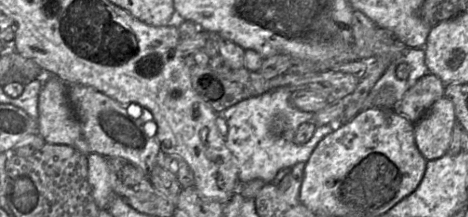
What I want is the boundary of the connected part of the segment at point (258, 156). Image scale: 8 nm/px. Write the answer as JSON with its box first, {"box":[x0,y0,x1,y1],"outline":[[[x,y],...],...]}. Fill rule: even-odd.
{"box":[219,88,334,187],"outline":[[[278,88],[276,90],[273,90],[273,91],[270,91],[270,92],[267,92],[263,95],[260,95],[260,96],[256,96],[256,97],[253,97],[253,98],[250,98],[250,99],[247,99],[247,100],[243,100],[239,103],[237,103],[236,105],[226,109],[224,112],[222,113],[219,113],[221,114],[221,116],[226,120],[227,124],[228,124],[228,133],[225,137],[225,142],[226,142],[226,146],[228,148],[228,150],[231,152],[231,154],[233,155],[233,157],[235,158],[235,160],[237,161],[237,165],[238,165],[238,181],[239,181],[239,187],[252,181],[252,180],[255,180],[255,179],[261,179],[263,180],[266,184],[270,184],[272,183],[272,181],[274,180],[276,174],[280,171],[280,170],[283,170],[283,169],[291,169],[294,165],[298,164],[298,163],[306,163],[308,161],[308,159],[310,158],[312,152],[314,151],[314,149],[316,148],[316,146],[318,145],[318,143],[323,139],[325,138],[326,136],[332,134],[334,132],[334,125],[332,126],[329,126],[329,125],[326,125],[326,126],[317,126],[313,136],[311,137],[311,139],[303,144],[303,145],[297,145],[293,142],[294,140],[294,136],[296,134],[296,131],[297,129],[299,128],[299,126],[301,124],[303,124],[304,122],[307,122],[307,123],[314,123],[314,120],[313,120],[313,114],[311,113],[307,113],[307,112],[302,112],[300,111],[299,109],[297,109],[296,107],[293,106],[292,102],[291,102],[291,97],[292,97],[292,94],[294,91],[302,91],[302,90],[294,90],[292,88]],[[274,116],[282,116],[283,119],[284,119],[284,122],[285,122],[285,130],[283,132],[283,134],[281,134],[280,136],[275,136],[274,134],[271,133],[270,131],[270,123],[271,123],[271,120]]]}

